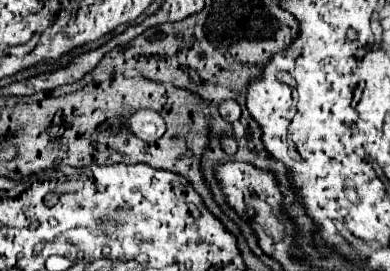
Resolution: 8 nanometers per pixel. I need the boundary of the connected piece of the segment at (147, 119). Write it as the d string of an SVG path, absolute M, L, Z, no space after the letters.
M148 108L134 112L128 118L128 128L132 128L132 132L146 142L154 142L162 138L162 134L166 132L164 118L156 110L148 110Z

